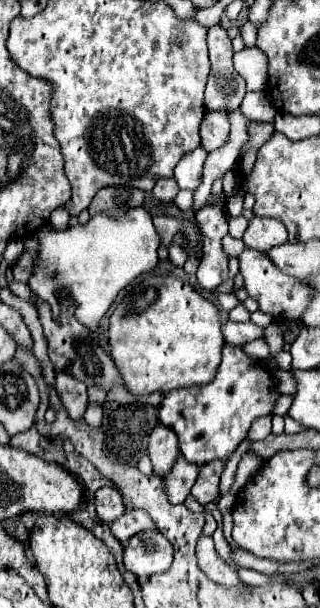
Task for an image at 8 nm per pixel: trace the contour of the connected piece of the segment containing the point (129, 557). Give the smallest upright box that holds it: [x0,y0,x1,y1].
[124,531,174,577]

